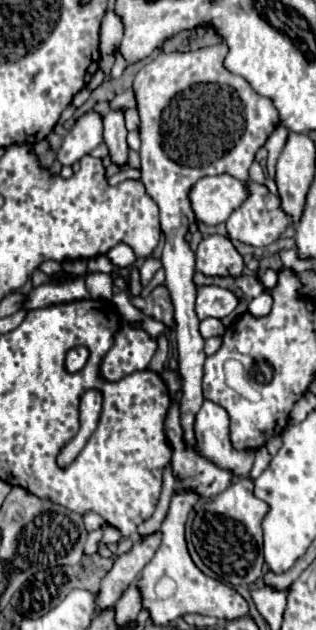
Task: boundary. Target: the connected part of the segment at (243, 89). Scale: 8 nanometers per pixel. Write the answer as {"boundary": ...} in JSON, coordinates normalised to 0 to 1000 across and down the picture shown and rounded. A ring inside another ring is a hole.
{"boundary":[[[665,73],[620,83],[544,83],[544,86],[500,86],[481,98],[468,98],[424,124],[424,156],[443,181],[443,286],[468,305],[468,311],[500,324],[506,330],[506,359],[525,371],[525,387],[513,400],[513,419],[525,432],[525,454],[538,460],[544,479],[551,479],[551,505],[557,505],[557,537],[563,537],[563,594],[570,594],[570,673],[582,683],[582,702],[614,714],[614,663],[633,651],[646,632],[639,632],[639,597],[646,597],[646,537],[627,527],[633,508],[614,495],[614,476],[620,476],[620,451],[608,444],[614,438],[614,400],[601,397],[595,384],[582,381],[601,352],[614,349],[614,337],[601,330],[601,321],[589,317],[589,305],[639,283],[639,279],[677,279],[677,276],[728,276],[747,286],[778,289],[785,286],[785,267],[804,257],[810,241],[835,232],[848,216],[873,206],[886,187],[880,175],[854,159],[835,152],[816,152],[791,133],[734,114],[722,114],[703,102],[715,89],[715,73]]]}

